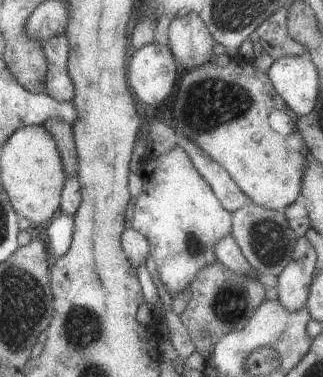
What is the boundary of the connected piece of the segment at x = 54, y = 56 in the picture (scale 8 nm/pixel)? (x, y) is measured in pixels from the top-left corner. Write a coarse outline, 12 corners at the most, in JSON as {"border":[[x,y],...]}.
{"border":[[65,35],[42,42],[47,61],[44,93],[70,101]]}

